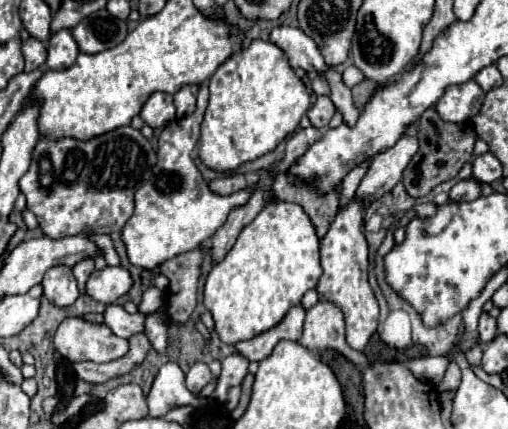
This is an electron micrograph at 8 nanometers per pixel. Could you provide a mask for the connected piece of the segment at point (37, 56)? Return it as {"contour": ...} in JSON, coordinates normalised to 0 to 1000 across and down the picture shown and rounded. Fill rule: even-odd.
{"contour":[[[57,89],[45,98],[45,131],[49,131],[49,168],[61,168],[89,149],[93,140],[93,112],[81,93]]]}

